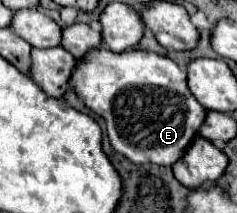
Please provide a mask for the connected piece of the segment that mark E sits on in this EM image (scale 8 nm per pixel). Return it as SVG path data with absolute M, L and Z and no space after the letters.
M90 48L84 58L80 58L70 76L70 88L76 92L78 98L98 116L106 120L108 138L116 152L124 154L136 164L160 164L170 166L190 146L190 142L198 136L198 128L204 122L206 108L196 102L186 86L186 72L178 64L174 64L166 56L158 56L156 52L146 50L124 50L124 52L110 52L106 48Z

